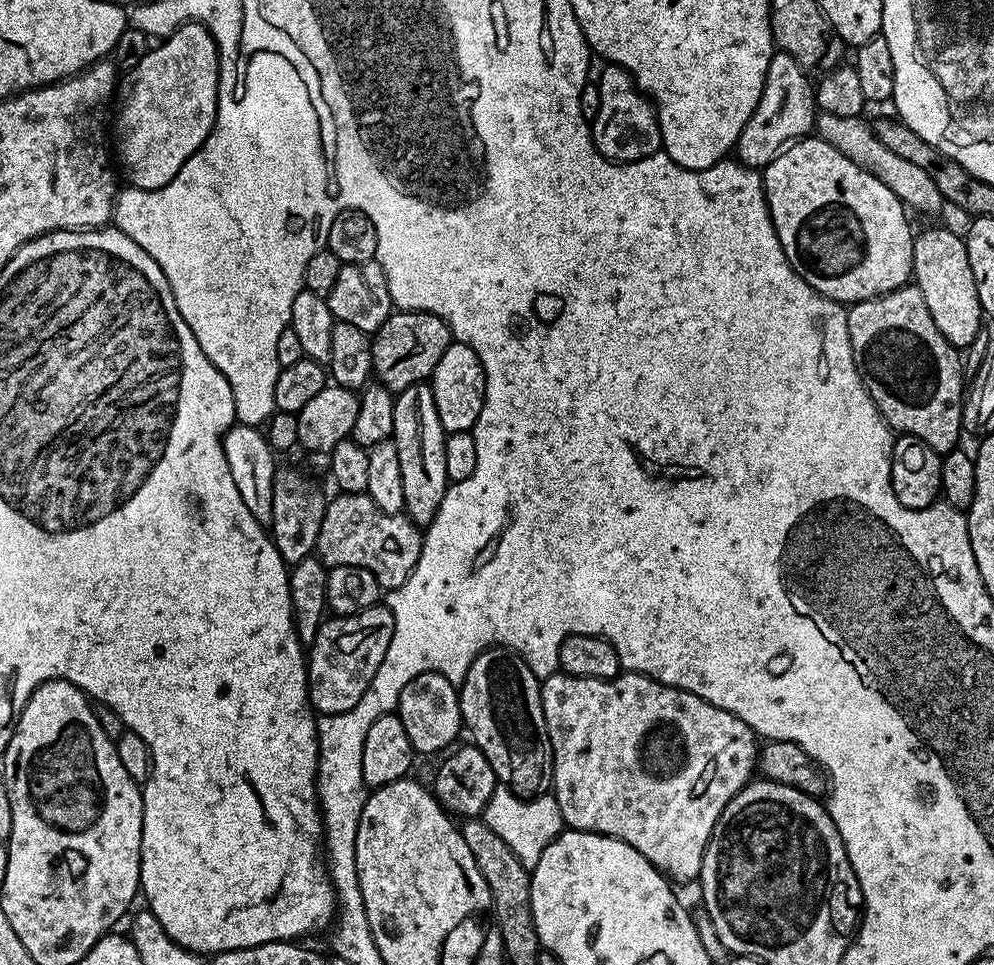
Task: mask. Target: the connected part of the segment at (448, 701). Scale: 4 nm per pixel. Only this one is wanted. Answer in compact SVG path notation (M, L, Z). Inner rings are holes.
M421 672L418 678L414 678L402 690L398 705L400 721L407 726L412 736L412 748L417 754L424 752L440 752L451 749L457 743L460 732L462 736L462 717L460 714L460 693L457 685L449 680L442 672Z

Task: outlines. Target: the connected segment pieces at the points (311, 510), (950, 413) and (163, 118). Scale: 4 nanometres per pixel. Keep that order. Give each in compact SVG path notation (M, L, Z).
M277 467L274 474L274 510L270 535L285 564L297 564L315 553L328 501L329 497L324 496L323 490L306 473L296 468Z
M909 282L903 288L896 288L893 292L887 292L884 296L875 296L869 300L860 300L857 304L847 309L848 333L850 334L850 346L856 359L856 367L860 370L860 379L864 387L868 389L868 395L876 403L876 409L884 418L884 423L896 434L907 434L933 448L935 452L947 454L957 447L956 439L962 436L962 401L966 395L966 376L964 380L965 365L962 363L961 353L950 341L934 326L934 318L930 314L930 306L926 306L926 298L922 298L922 290L915 283Z
M182 24L180 25L180 28L178 31L173 32L172 35L170 36L165 36L164 41L162 42L162 46L159 47L158 49L150 49L148 50L148 53L146 54L146 58L142 58L142 62L138 62L138 66L134 66L134 70L130 70L129 72L123 73L122 79L119 81L118 84L118 104L120 100L120 109L117 110L115 109L114 112L114 124L116 120L116 136L114 132L114 152L115 155L118 157L118 164L119 167L122 169L124 167L124 172L126 175L128 175L128 180L127 183L131 185L131 187L134 188L161 188L162 186L166 186L170 181L173 180L174 177L178 174L178 170L182 170L182 166L187 162L191 156L197 152L201 146L204 144L204 139L206 139L209 134L211 134L212 129L215 128L216 126L216 103L218 102L218 82L220 81L220 55L218 54L218 50L216 49L216 43L214 42L214 38L212 35L208 32L208 29L204 27L203 24Z

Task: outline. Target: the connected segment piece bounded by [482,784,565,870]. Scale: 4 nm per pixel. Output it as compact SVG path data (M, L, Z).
M504 784L497 785L490 802L487 803L482 813L482 818L503 841L507 842L507 845L514 850L516 857L522 861L524 868L529 870L535 868L546 846L556 839L565 827L561 808L555 797L542 794L537 798L527 800L516 796Z

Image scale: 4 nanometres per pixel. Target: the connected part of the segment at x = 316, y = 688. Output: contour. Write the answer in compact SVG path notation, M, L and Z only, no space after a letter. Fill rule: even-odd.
M383 603L349 616L333 615L325 619L310 645L308 699L317 713L333 716L358 706L358 698L372 686L378 666L386 658L390 638L394 638L392 611Z

